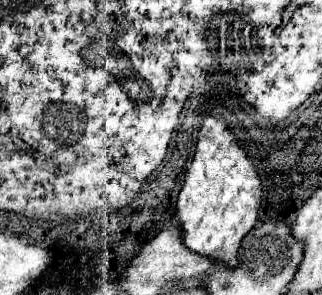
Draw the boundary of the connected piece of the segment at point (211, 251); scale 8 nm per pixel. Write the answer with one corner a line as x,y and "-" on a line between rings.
205,116
203,128
197,136
195,156
185,172
185,182
177,198
177,222
181,228
183,244
211,260
221,260
235,268
237,250
241,240
257,224
261,206
261,180
241,150
235,136
217,116

